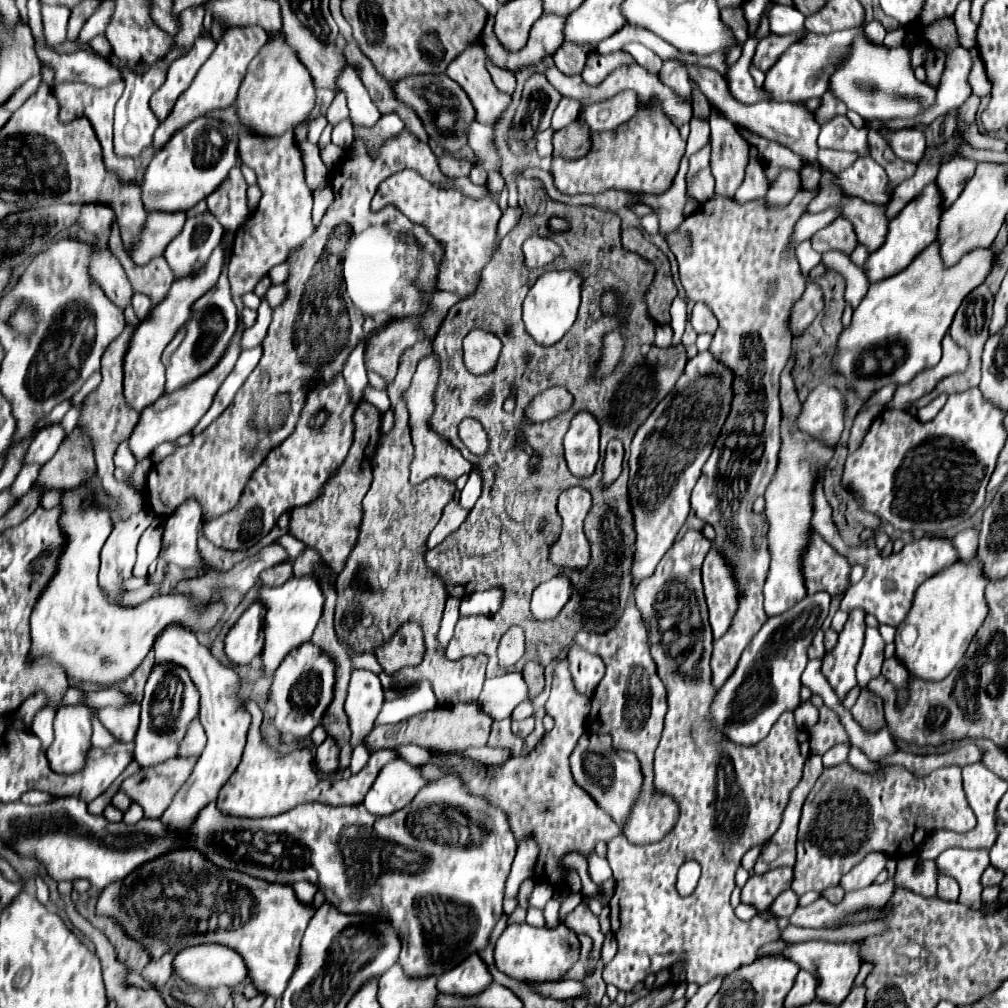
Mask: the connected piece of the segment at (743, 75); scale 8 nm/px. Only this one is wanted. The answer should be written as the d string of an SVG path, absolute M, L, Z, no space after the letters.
M766 13L762 14L759 29L755 31L753 35L748 36L747 40L742 45L741 58L729 68L727 72L727 84L729 84L729 90L731 94L735 96L737 102L743 102L743 104L755 104L759 100L765 100L767 94L765 90L759 90L749 74L749 64L751 64L751 58L753 58L753 52L757 48L760 40L770 34L769 21Z

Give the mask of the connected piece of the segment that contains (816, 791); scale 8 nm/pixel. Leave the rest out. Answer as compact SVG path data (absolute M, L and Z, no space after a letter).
M843 762L833 768L825 768L819 776L817 784L809 792L801 822L799 822L799 838L797 838L797 862L793 866L793 882L791 888L801 896L809 890L823 892L829 886L837 886L841 876L847 874L855 864L863 860L865 854L879 850L887 856L903 856L915 852L919 844L939 828L949 828L955 832L967 832L977 824L973 810L967 804L963 786L961 786L961 768L947 766L931 772L931 776L915 776L903 766L887 766L877 774L865 774L859 768Z

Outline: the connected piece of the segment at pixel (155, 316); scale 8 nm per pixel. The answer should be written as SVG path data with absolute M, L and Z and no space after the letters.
M217 246L213 250L213 256L207 260L205 268L201 268L193 276L177 278L173 282L169 294L139 324L139 328L133 334L133 340L129 344L129 350L127 350L127 356L125 356L125 366L123 366L123 372L125 372L125 390L123 390L123 394L125 394L125 402L133 410L141 412L145 406L151 406L163 394L163 388L165 388L165 366L161 364L161 352L171 342L175 332L189 320L191 306L205 292L209 292L209 288L213 288L217 284L221 268L223 268L223 248Z

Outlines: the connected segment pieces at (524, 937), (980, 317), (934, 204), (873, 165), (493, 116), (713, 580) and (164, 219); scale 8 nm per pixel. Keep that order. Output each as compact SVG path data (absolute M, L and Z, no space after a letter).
M511 924L495 942L495 964L501 972L523 982L559 980L577 962L579 950L581 950L581 942L577 934L565 924L557 928L535 928L529 924Z
M979 286L979 288L975 288L975 290L961 302L961 306L959 306L959 310L957 310L957 314L955 314L955 320L953 320L953 324L951 324L951 330L949 330L951 338L953 338L961 348L965 348L965 350L969 352L967 370L965 370L965 372L959 372L957 376L947 376L947 378L943 378L943 380L935 386L933 392L925 394L925 400L933 400L933 398L937 398L937 394L943 394L943 392L951 394L951 392L965 390L965 388L971 388L971 386L977 386L977 384L979 384L979 378L981 378L981 372L979 372L979 370L981 370L981 350L983 350L983 344L985 344L985 340L987 340L987 336L989 336L991 316L993 316L993 296L991 296L991 292L989 292L985 286Z
M929 184L915 200L911 200L891 222L889 222L889 230L885 234L885 242L881 244L881 248L877 248L875 252L869 254L869 258L865 260L863 272L867 276L867 280L873 282L881 282L889 276L899 274L903 268L907 268L911 264L911 260L923 250L927 248L937 234L937 224L941 220L941 194L933 184Z
M861 158L851 168L839 172L835 176L837 184L851 196L859 196L867 202L885 204L891 196L891 188L887 184L885 170L873 158Z
M479 42L469 44L469 46L449 64L449 68L445 70L445 74L447 74L449 78L453 78L453 80L469 94L469 98L471 98L475 110L477 110L477 122L479 122L479 124L485 124L485 126L489 126L489 128L495 128L497 122L499 122L499 118L503 116L503 112L505 112L507 106L511 104L511 96L499 92L497 86L493 84L493 80L491 80L491 76L489 76L489 72L487 72L487 52L485 52L483 44L479 44Z
M711 548L703 562L703 586L715 640L725 634L737 610L737 588L733 582L731 566L715 548Z
M151 212L147 216L143 234L135 242L135 254L131 258L135 264L143 262L147 264L149 258L161 256L165 246L181 232L185 224L185 212L175 212L175 214L161 214L161 212Z

